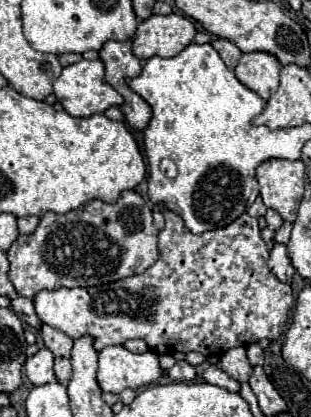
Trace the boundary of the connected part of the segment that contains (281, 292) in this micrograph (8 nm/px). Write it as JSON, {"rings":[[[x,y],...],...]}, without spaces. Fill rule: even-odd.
{"rings":[[[165,211],[163,217],[165,229],[159,233],[159,259],[147,271],[101,287],[63,287],[57,291],[41,291],[35,295],[35,311],[39,319],[45,325],[63,331],[71,339],[85,335],[93,337],[93,347],[97,351],[107,345],[121,345],[129,339],[143,339],[149,349],[159,355],[199,351],[205,357],[221,357],[233,347],[245,347],[265,337],[277,339],[287,327],[295,299],[291,287],[283,285],[267,269],[269,251],[261,239],[257,219],[243,213],[223,229],[193,235],[177,213]]]}

